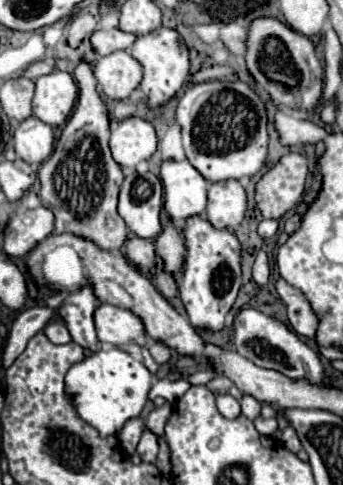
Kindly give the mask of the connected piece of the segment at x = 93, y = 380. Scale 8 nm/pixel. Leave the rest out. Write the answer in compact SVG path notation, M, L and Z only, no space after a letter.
M108 349L92 353L84 361L72 365L66 373L66 391L76 395L74 405L78 415L86 423L90 423L102 437L106 437L118 435L128 419L140 415L146 405L152 381L154 375L146 369L142 361L130 357L122 349Z

